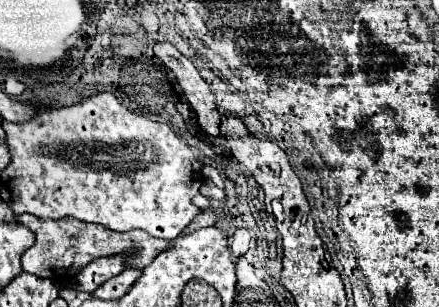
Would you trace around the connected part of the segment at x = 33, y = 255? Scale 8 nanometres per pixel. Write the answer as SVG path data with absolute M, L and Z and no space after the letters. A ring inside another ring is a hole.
M25 213L25 215L19 215L19 223L29 227L37 235L35 245L29 251L25 251L21 257L23 271L39 275L43 279L51 279L61 285L71 283L65 279L73 279L73 275L77 275L87 263L91 263L91 259L99 259L103 255L127 253L127 269L145 269L155 259L155 255L159 255L159 253L163 253L163 249L171 247L169 241L151 237L145 231L117 233L107 227L99 227L95 223L83 223L73 217L53 221L53 219L39 219L35 215ZM131 247L139 247L139 251L135 251L135 255L131 255Z

